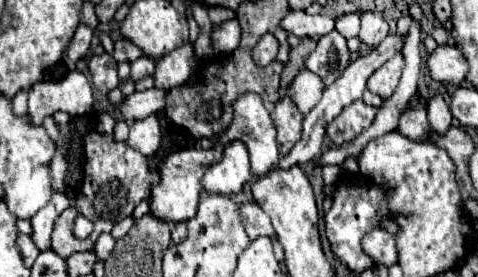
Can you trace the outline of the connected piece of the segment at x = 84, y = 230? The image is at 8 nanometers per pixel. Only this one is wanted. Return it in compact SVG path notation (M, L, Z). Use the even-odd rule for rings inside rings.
M77 216L75 228L73 228L75 236L77 236L77 238L87 238L87 236L91 234L91 230L93 230L93 224L89 224L89 220L85 220L83 216Z

